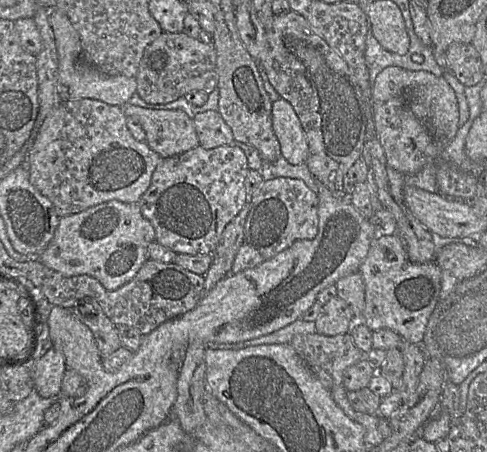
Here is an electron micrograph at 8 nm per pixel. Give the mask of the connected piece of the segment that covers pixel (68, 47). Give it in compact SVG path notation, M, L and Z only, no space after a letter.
M53 8L49 11L49 23L53 30L58 55L57 90L60 101L75 99L96 99L109 105L124 105L137 90L135 77L107 75L97 68L82 61L80 36L61 10Z

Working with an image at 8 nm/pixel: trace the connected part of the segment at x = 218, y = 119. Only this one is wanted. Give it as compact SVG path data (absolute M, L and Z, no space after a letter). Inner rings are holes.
M217 110L196 114L193 123L199 141L198 145L204 149L231 145L234 140L231 128Z

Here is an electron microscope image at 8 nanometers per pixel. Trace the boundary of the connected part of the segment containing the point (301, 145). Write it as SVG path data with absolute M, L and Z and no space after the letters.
M283 98L272 104L272 127L280 144L281 156L292 165L305 163L308 143L304 130L292 105Z

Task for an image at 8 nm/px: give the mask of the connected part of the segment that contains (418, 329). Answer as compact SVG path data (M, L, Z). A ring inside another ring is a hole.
M379 233L359 268L365 284L365 307L358 321L372 332L390 329L410 344L421 345L425 331L441 291L441 270L436 260L426 263L411 261L402 240L396 234Z

